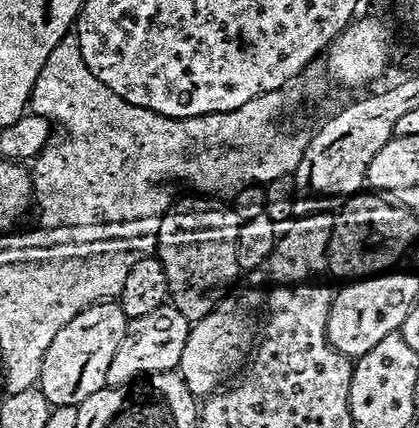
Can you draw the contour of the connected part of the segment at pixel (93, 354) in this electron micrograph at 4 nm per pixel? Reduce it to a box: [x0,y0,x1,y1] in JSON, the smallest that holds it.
[38,300,128,406]

